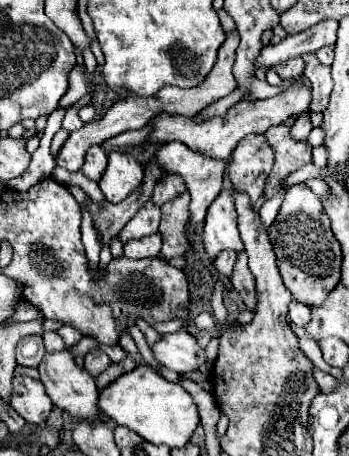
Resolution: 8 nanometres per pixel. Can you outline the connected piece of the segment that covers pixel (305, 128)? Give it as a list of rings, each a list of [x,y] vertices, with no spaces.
[[[304,111],[300,113],[300,117],[296,117],[292,129],[290,129],[290,135],[294,139],[306,139],[312,131],[312,123],[310,123],[310,111]]]

